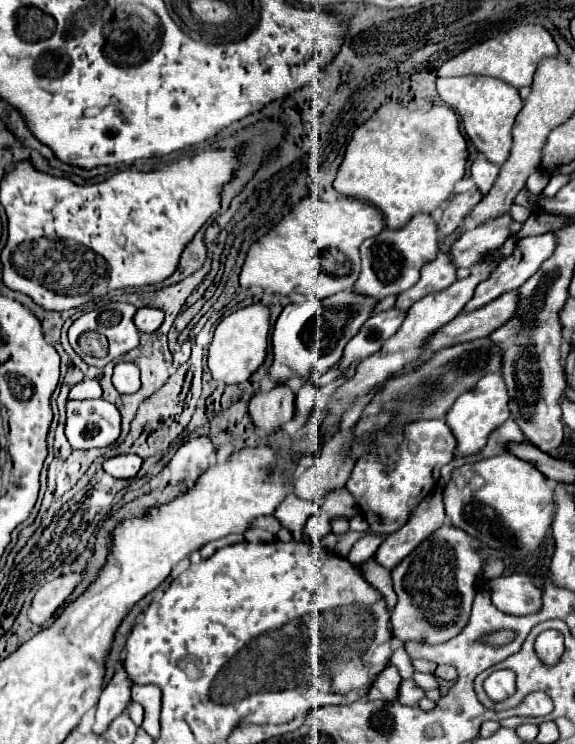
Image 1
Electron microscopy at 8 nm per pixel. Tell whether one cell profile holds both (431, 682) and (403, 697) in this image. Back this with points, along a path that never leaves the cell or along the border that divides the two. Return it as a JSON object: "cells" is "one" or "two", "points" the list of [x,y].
{"cells":"two","points":[[412,678],[413,681],[415,681],[415,683],[417,684],[417,687],[420,687],[421,689],[425,690]]}

